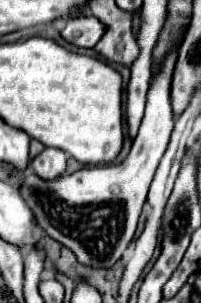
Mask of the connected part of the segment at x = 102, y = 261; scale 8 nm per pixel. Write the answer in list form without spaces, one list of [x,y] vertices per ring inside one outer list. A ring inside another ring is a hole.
[[[173,47],[161,61],[159,71],[149,81],[145,115],[127,159],[119,165],[83,167],[75,173],[65,173],[61,179],[37,179],[27,173],[19,193],[29,203],[37,225],[55,241],[69,247],[77,259],[93,267],[113,267],[123,255],[127,243],[137,231],[141,207],[147,199],[151,179],[167,149],[173,131],[173,107],[169,99],[169,83],[173,81],[173,63],[177,63],[179,47]]]

